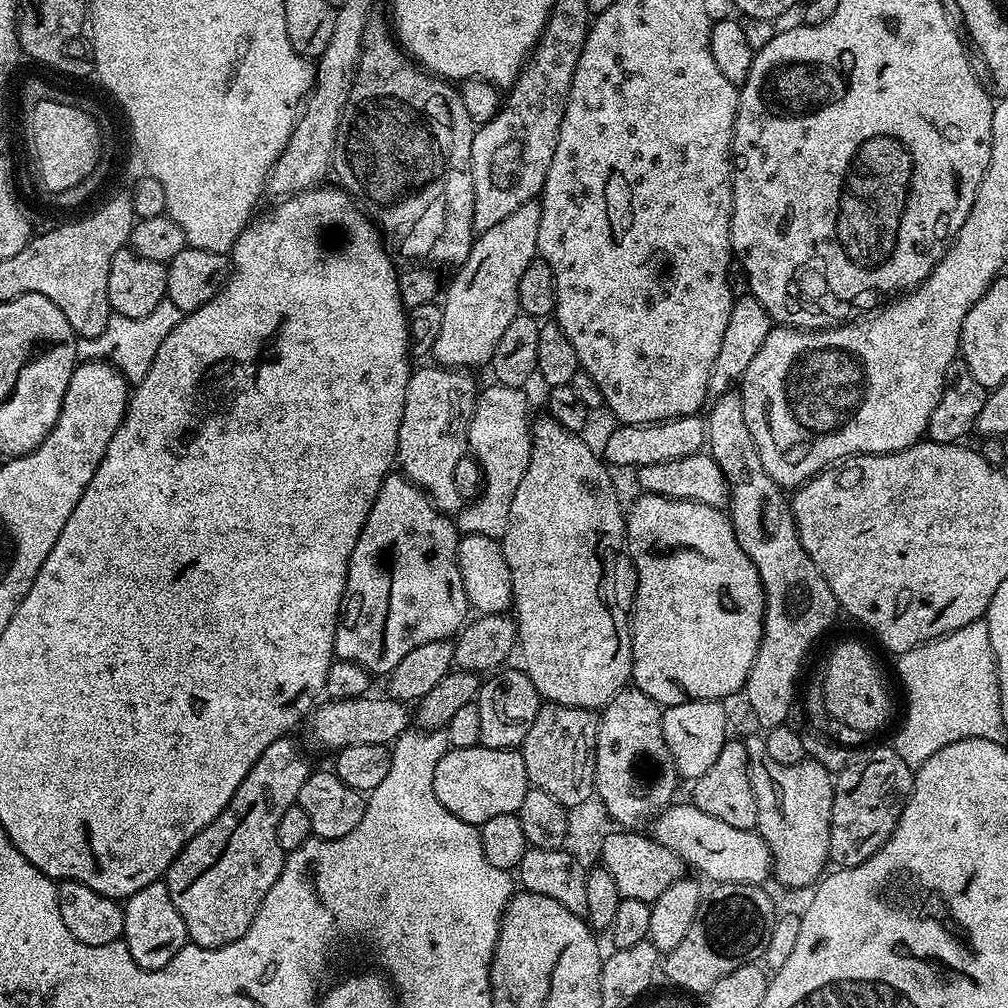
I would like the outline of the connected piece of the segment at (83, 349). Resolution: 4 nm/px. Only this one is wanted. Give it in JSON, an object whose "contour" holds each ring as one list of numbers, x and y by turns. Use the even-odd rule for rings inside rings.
{"contour":[[166,298,158,302,158,306,154,306,154,310,150,310,150,314,145,314,143,318,109,315,106,330,102,330,102,334,77,339,77,357,81,361,109,360,128,381,138,382,146,378,146,370,150,370,150,362,154,362,154,356,158,354,162,342,166,342,170,330,178,326,181,315,178,306,174,306,174,302]]}

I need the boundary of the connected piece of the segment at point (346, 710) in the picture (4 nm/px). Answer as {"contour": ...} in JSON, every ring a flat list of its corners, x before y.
{"contour":[[376,694,359,696,353,700,328,700,313,707,307,717,308,732,320,748,339,750,359,744,391,745,410,728,410,708,407,703,391,698,379,700]]}

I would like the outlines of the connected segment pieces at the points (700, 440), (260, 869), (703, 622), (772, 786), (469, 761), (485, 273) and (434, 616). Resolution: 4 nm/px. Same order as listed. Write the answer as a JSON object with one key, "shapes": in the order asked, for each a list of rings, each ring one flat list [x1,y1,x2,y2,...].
{"shapes":[[[703,415,683,416,659,424,620,424,608,436,602,456,609,465,635,470,654,462,670,462,701,451,708,438,708,426]],[[292,738,276,740,270,746,266,746,266,750,262,750,262,754,254,762,250,774,246,774,246,778,242,778,242,786,238,786,238,790,234,794,234,798,230,798,226,810,222,810,222,814,218,814,218,818,214,818,214,822,210,822,210,826,206,826,197,836,190,838,188,845,174,858,174,862,166,873,166,883,178,914,182,914,182,922,186,922,186,930,191,943,203,948,221,948,242,938,242,934,246,934,246,930,250,930,250,922,254,922,254,914,258,914,258,906,262,906,262,898,266,898,270,886,274,886,274,882,278,882,278,874,282,874,286,863,286,853,278,846,278,821,282,819,282,814,286,814,286,810,290,810,290,806,296,803,298,794,302,790,302,782,306,782,309,775,308,760,306,757,300,756]],[[653,492,637,495,632,509,626,512,626,552,630,557,631,567,636,568,636,603,632,613,632,679,631,683,646,694,655,704,667,706,679,704,682,698,689,700,718,700,724,696,739,693,748,682,748,675,754,666,754,658,760,649,760,640,764,636,764,587,760,581,754,562,742,550,738,538,734,534,731,519,721,509,711,508,689,500,675,500,665,496,655,496]],[[764,736,743,737,748,755,748,773,754,790,754,798,758,806,758,822,755,831,768,844,772,855,772,876,780,884,788,888,811,889,825,875,830,857,830,818,832,817,832,789,834,787,833,773,828,773,818,761,805,758,794,766,782,766,782,762,774,762,764,755]],[[452,748,434,770,438,802,462,822,477,826,498,818,498,814,519,813,529,787,523,755,507,748]],[[534,199,518,206,510,218,502,218,498,226,492,226,473,239,470,254,455,269,456,277,442,296,442,330,431,354,437,365,477,370,491,361,494,346,498,346,506,326,510,326,520,312,518,282,526,266,537,259,541,218,539,199]],[[403,474,388,475,362,526,354,554,348,560,344,607,340,609,340,621,336,624,336,656,362,666,367,672,387,674,395,670,414,646,455,637,470,616,458,566,457,543,455,523,433,508,428,493]]]}

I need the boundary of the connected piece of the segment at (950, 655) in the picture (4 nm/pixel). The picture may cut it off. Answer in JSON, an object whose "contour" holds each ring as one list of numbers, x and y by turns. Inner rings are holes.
{"contour":[[976,620,973,624,962,626,958,630,941,636,939,640,929,640,926,644,918,644,909,652,899,653,896,672,904,683,904,692,908,695,908,713,904,716,904,729,896,736,894,747,909,766,925,764,931,756,938,754,942,746,950,746,950,742,958,742,966,738,986,738,1003,741,1006,721,1002,718,1002,702,1000,701,1000,683,996,673,994,650,990,646,988,625,984,620]]}

